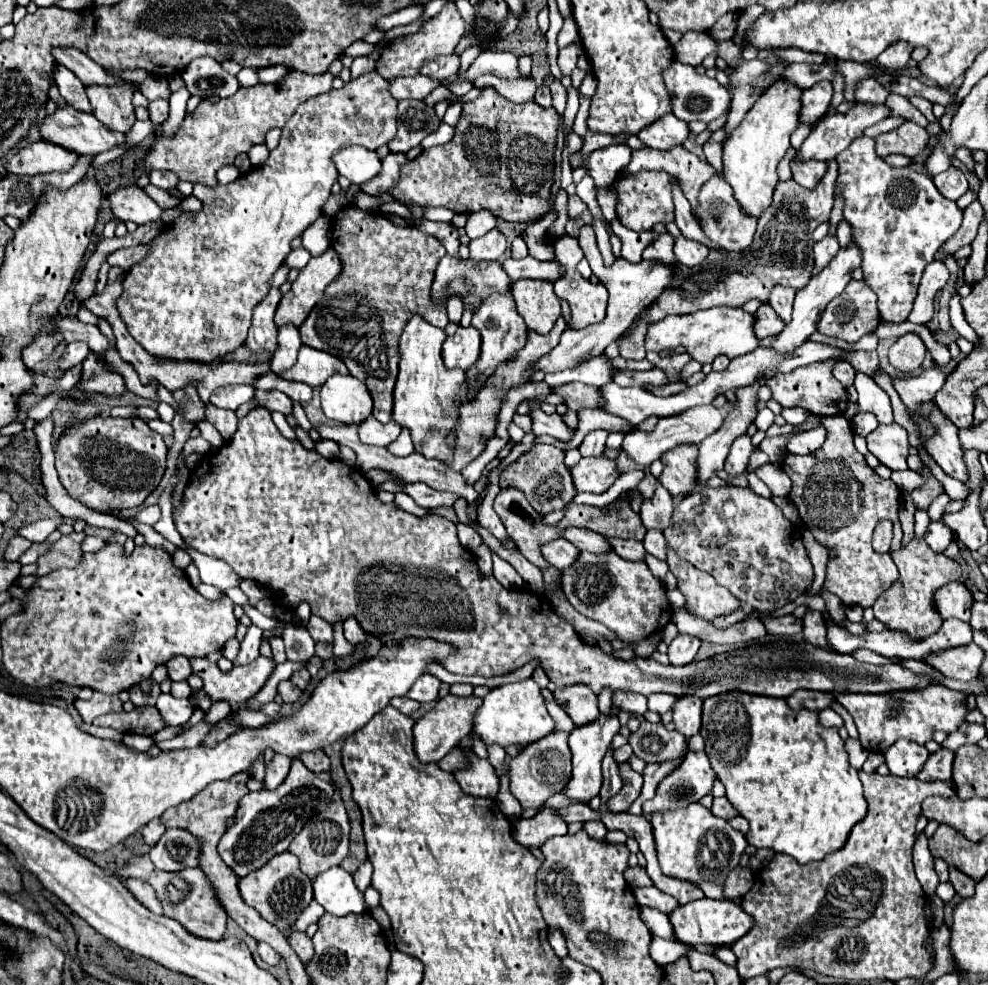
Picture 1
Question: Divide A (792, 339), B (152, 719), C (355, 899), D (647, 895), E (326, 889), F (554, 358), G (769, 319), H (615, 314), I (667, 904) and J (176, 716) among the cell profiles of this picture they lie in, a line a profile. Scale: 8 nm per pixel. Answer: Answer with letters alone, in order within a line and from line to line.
A
B
C E
D I
F H
G
J

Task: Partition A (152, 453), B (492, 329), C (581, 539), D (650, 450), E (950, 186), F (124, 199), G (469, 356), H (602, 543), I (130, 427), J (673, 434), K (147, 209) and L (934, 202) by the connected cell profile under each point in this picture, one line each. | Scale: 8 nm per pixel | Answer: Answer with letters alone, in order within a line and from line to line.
A I
B
C H
D J
E
F K
G
L

